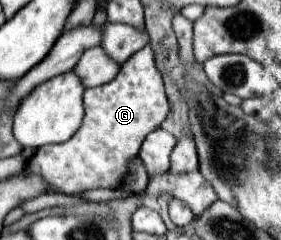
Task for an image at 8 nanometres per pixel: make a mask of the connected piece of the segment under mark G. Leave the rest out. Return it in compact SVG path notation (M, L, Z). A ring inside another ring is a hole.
M151 44L135 52L111 82L85 90L83 106L85 116L79 130L63 144L37 148L25 166L25 172L41 176L59 194L77 196L95 188L115 190L121 186L129 172L129 162L139 154L145 136L165 120L169 104Z

